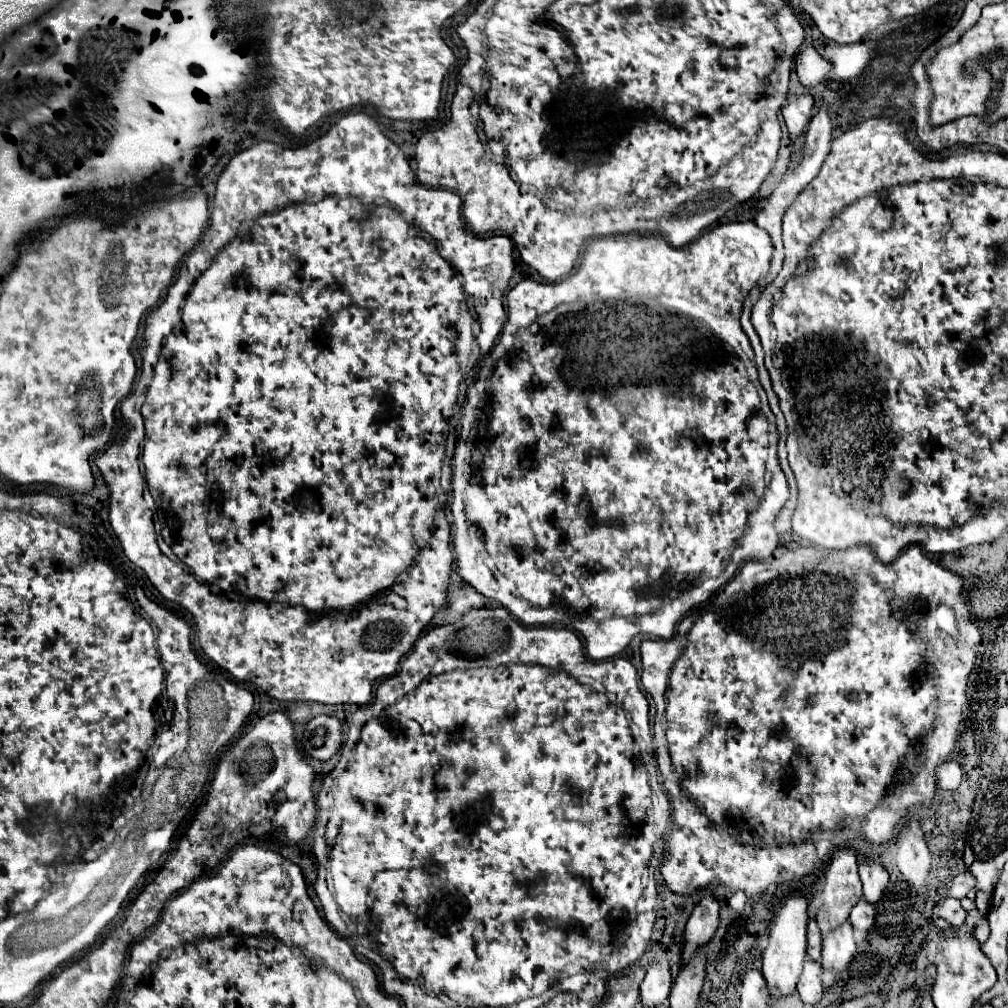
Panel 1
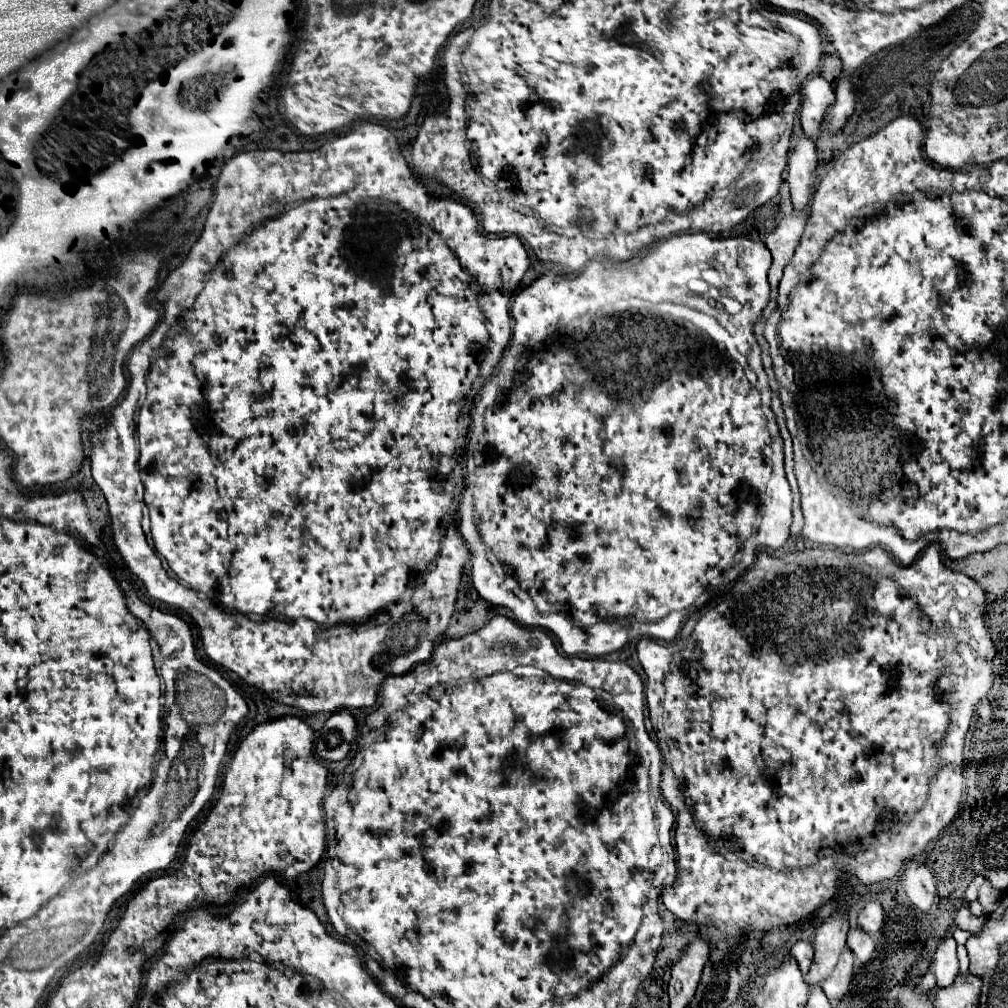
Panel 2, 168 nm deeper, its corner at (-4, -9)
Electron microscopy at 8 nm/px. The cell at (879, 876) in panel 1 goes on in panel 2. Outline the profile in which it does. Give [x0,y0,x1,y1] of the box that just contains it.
[859,902,883,934]

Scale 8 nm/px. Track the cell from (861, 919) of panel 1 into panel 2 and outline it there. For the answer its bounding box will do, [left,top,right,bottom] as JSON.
[847,926,875,962]

